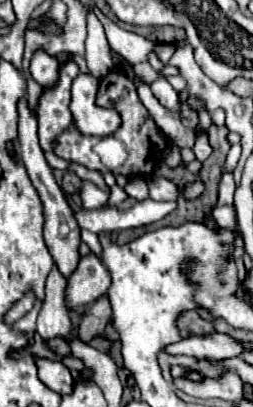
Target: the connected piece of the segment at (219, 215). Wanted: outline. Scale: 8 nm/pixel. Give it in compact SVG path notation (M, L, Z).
M225 205L225 207L215 207L211 217L219 223L219 227L229 229L229 231L237 231L237 213L233 205Z

